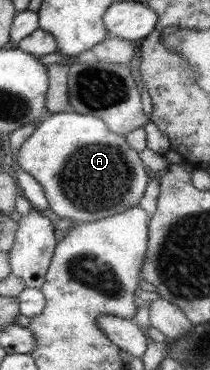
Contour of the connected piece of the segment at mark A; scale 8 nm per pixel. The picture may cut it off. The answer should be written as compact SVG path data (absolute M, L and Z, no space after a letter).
M75 111L59 112L40 122L37 129L18 147L17 164L42 186L49 208L59 217L76 222L102 220L137 206L152 179L139 153L127 143L125 135L113 133L98 117Z

